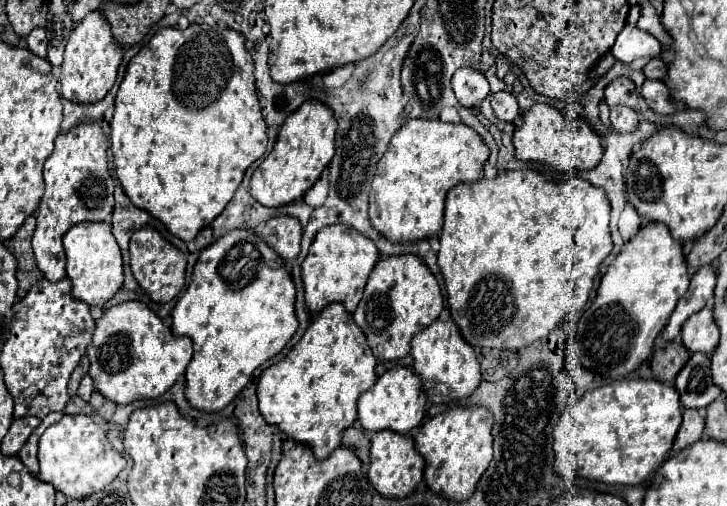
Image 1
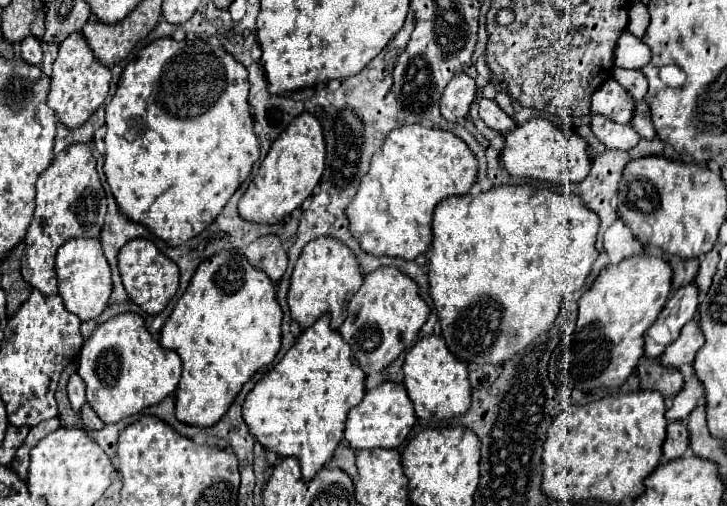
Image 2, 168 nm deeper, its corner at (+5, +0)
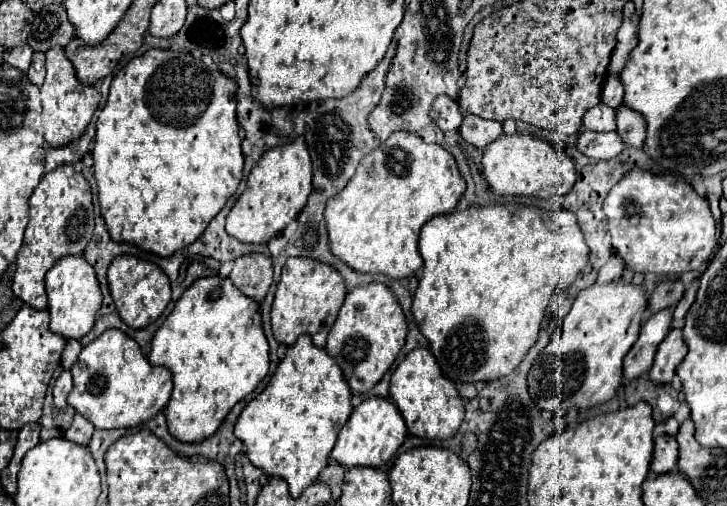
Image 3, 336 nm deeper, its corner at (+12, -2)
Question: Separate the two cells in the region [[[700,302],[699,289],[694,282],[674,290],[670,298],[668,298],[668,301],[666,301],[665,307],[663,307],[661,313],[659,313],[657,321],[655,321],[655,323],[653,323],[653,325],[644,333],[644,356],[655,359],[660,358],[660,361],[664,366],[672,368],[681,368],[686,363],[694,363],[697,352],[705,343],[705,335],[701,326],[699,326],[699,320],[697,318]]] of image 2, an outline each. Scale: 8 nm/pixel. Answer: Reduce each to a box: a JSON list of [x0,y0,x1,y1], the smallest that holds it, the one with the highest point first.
[[644,283,701,359],[660,317,705,368]]

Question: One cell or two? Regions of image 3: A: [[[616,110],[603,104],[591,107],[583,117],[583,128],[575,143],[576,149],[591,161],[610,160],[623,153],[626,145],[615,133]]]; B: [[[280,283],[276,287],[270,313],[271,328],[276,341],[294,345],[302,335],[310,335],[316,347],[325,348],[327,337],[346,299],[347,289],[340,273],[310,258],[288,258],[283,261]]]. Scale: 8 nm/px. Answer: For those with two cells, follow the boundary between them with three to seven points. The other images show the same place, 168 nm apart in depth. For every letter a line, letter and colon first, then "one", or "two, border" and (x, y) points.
A: two, border (583, 128), (598, 132), (614, 132)
B: one

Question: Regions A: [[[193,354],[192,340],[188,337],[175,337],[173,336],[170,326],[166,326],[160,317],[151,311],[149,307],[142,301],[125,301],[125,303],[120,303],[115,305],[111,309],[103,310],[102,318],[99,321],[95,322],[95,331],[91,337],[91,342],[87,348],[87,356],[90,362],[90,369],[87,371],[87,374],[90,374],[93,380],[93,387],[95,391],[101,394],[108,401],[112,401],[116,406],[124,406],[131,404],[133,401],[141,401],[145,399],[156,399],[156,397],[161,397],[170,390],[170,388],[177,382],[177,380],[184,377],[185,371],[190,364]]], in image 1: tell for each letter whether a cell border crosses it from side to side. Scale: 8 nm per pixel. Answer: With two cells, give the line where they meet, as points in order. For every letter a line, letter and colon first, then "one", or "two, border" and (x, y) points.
A: one

